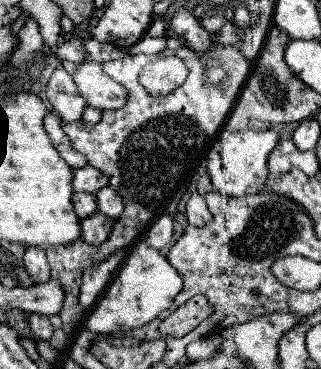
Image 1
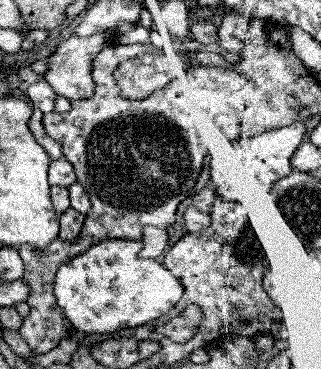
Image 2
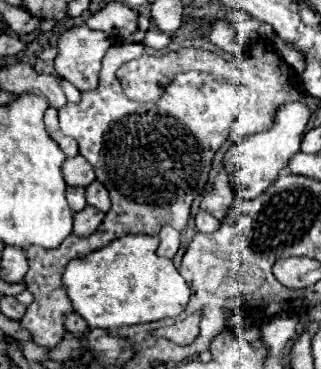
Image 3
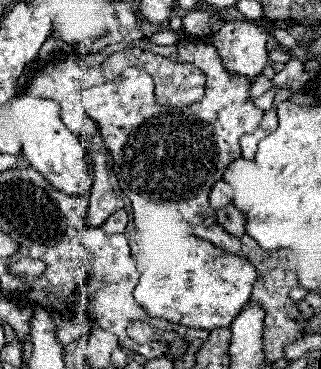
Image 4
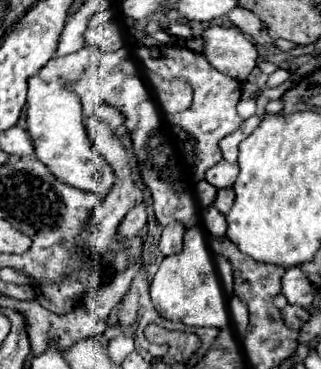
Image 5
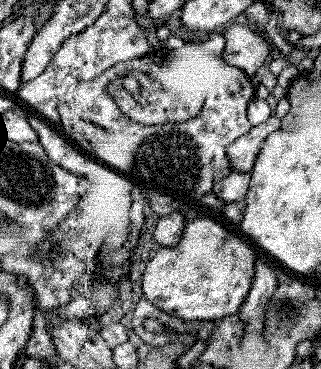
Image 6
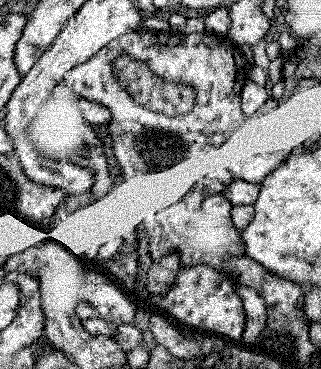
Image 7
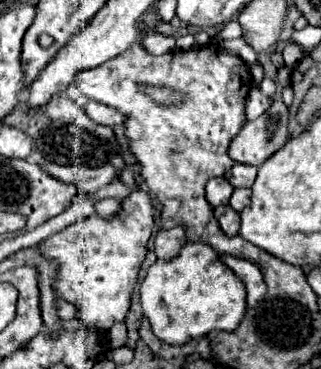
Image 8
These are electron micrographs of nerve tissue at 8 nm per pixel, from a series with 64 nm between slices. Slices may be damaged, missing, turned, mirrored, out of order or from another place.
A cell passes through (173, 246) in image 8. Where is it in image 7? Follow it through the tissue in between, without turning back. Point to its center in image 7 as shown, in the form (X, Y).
(162, 277)

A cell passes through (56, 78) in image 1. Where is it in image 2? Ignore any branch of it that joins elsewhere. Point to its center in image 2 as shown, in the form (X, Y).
(41, 95)

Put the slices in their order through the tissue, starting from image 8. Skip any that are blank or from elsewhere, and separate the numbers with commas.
8, 7, 6, 5, 4, 3, 2, 1

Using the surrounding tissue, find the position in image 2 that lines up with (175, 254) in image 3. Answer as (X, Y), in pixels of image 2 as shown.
(159, 254)

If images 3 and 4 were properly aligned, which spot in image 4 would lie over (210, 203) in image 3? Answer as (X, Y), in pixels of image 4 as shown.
(110, 203)

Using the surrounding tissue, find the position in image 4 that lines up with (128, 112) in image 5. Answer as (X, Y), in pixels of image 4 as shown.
(110, 120)

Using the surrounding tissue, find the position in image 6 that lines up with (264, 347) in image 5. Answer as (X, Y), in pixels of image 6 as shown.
(291, 321)

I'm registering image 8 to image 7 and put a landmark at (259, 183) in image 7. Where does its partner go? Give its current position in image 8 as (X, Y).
(257, 164)

